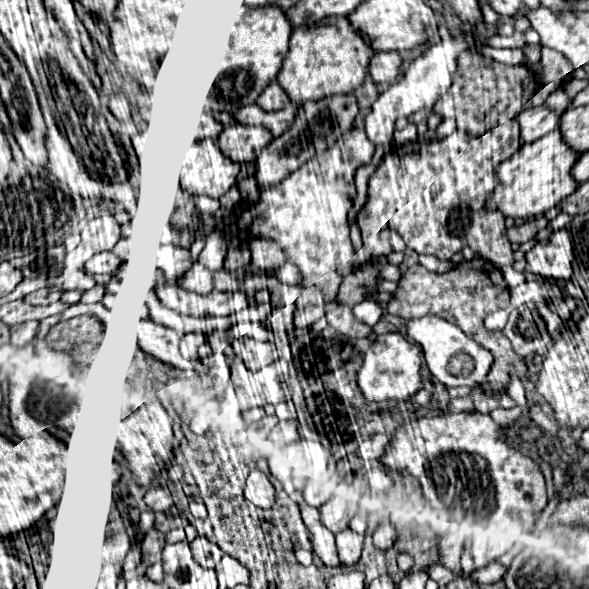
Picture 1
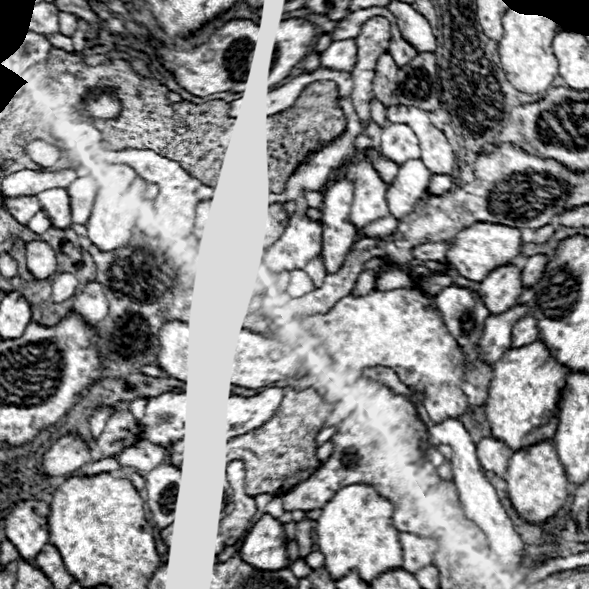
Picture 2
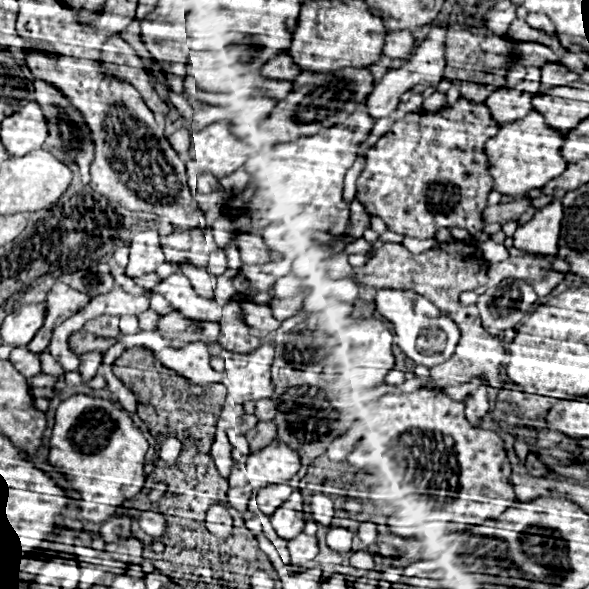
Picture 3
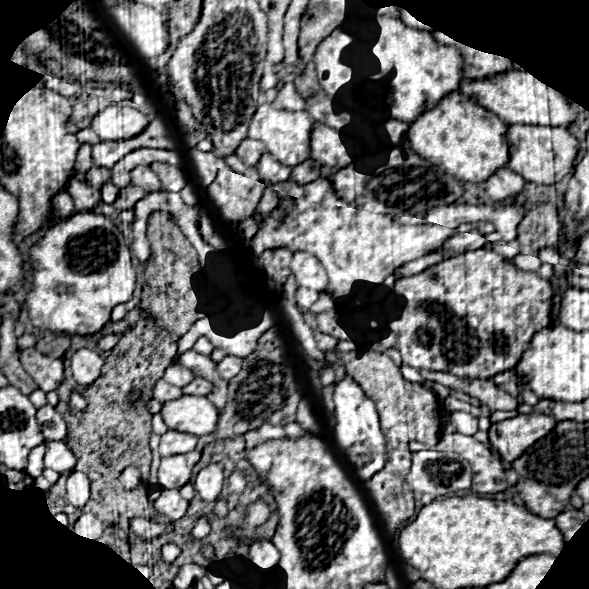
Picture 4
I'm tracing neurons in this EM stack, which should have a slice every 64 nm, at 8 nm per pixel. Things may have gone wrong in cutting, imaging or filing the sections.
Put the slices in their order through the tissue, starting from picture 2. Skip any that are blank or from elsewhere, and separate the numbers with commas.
2, 1, 3, 4

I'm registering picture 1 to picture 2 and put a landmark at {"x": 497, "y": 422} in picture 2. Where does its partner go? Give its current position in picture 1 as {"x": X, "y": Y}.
{"x": 349, "y": 77}

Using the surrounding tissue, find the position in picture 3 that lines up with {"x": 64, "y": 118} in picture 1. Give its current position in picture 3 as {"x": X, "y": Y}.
{"x": 124, "y": 156}

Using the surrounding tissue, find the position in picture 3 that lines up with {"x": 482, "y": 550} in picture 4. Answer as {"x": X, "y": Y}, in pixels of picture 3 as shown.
{"x": 587, "y": 338}

